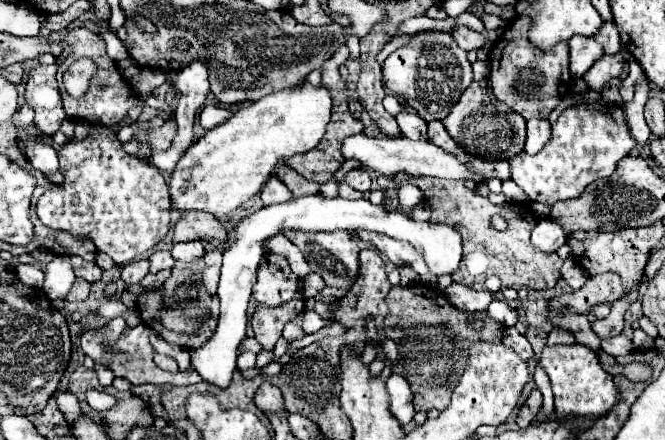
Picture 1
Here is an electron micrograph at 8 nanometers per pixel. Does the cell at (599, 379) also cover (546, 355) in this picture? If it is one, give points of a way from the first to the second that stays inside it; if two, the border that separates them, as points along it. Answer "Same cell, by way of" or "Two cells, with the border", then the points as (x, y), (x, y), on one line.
Same cell, by way of (575, 362)

